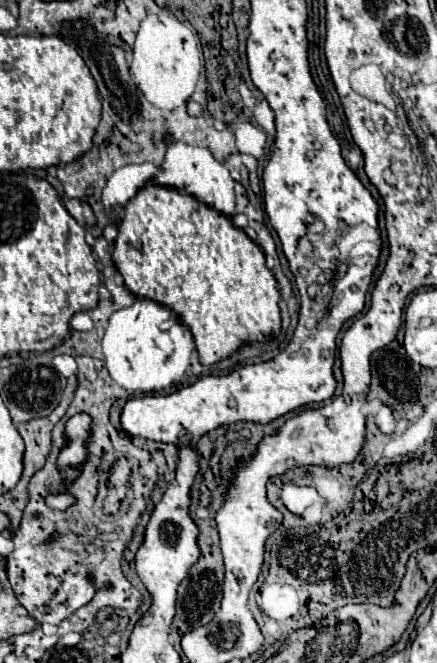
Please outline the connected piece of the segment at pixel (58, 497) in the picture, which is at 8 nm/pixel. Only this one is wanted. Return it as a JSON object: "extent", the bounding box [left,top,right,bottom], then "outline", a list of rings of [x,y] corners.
{"extent":[47,494,73,510],"outline":[[[51,494],[51,496],[47,496],[47,504],[53,510],[65,510],[67,506],[73,504],[73,498],[69,494]]]}

